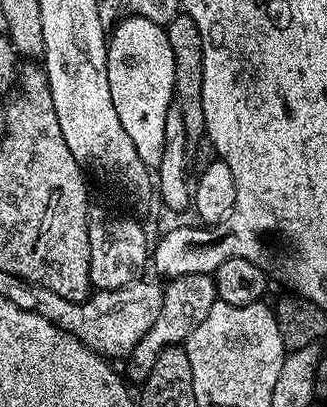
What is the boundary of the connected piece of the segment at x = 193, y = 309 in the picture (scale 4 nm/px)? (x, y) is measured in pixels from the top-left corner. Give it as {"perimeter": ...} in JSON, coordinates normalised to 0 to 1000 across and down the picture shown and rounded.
{"perimeter":[[[639,673],[541,678],[517,686],[498,700],[495,715],[502,730],[486,781],[471,791],[471,801],[459,801],[459,811],[446,811],[434,840],[422,840],[422,850],[410,850],[410,860],[388,877],[391,914],[385,912],[385,924],[394,936],[437,939],[459,919],[462,904],[471,902],[471,880],[483,880],[483,870],[495,870],[502,855],[560,848],[599,796],[618,791],[664,740],[661,690]]]}

